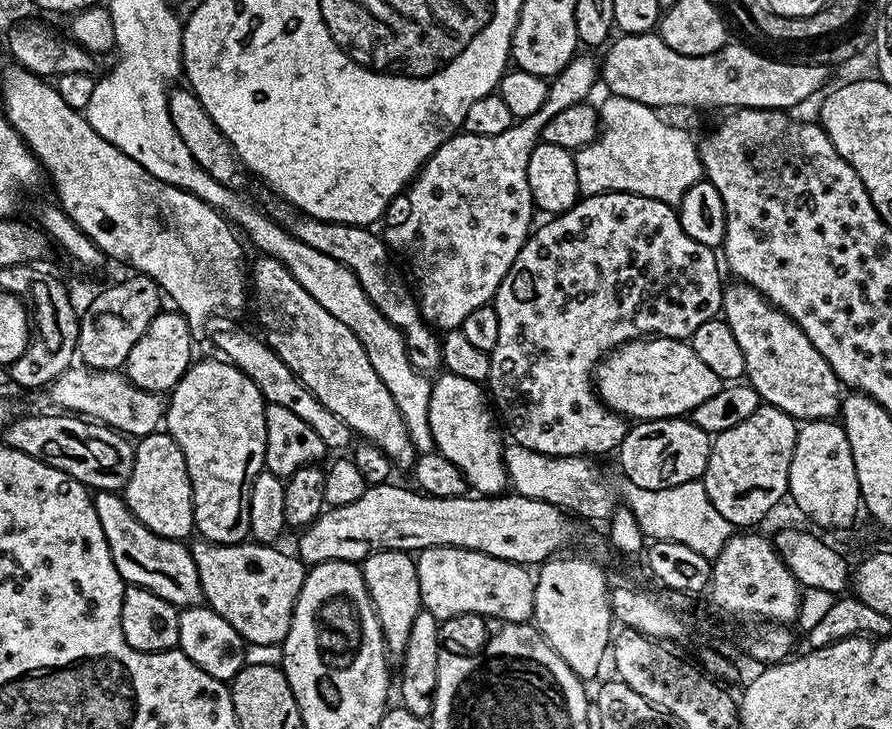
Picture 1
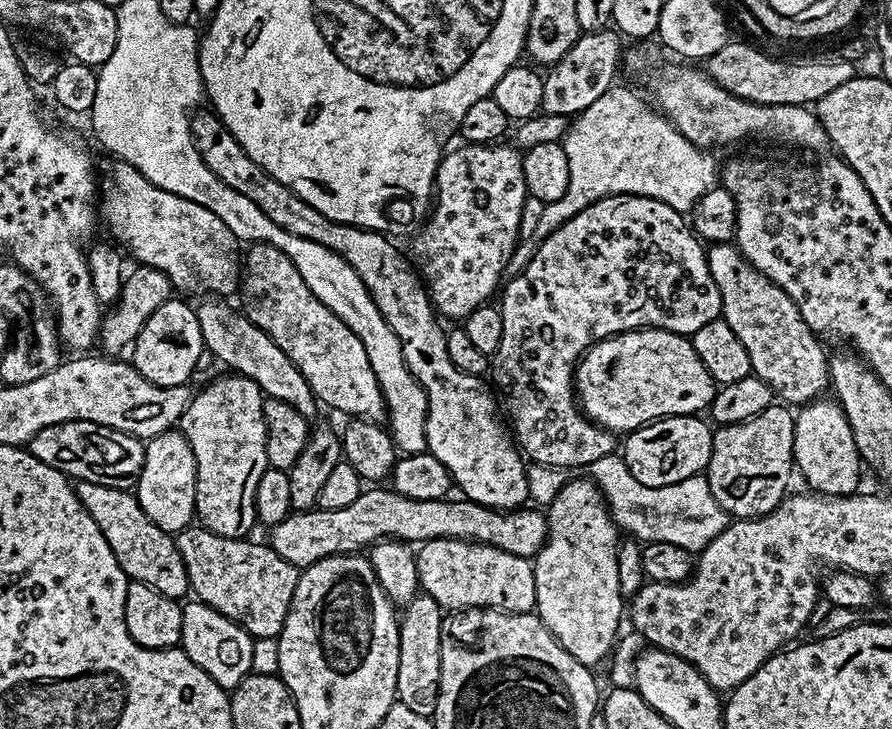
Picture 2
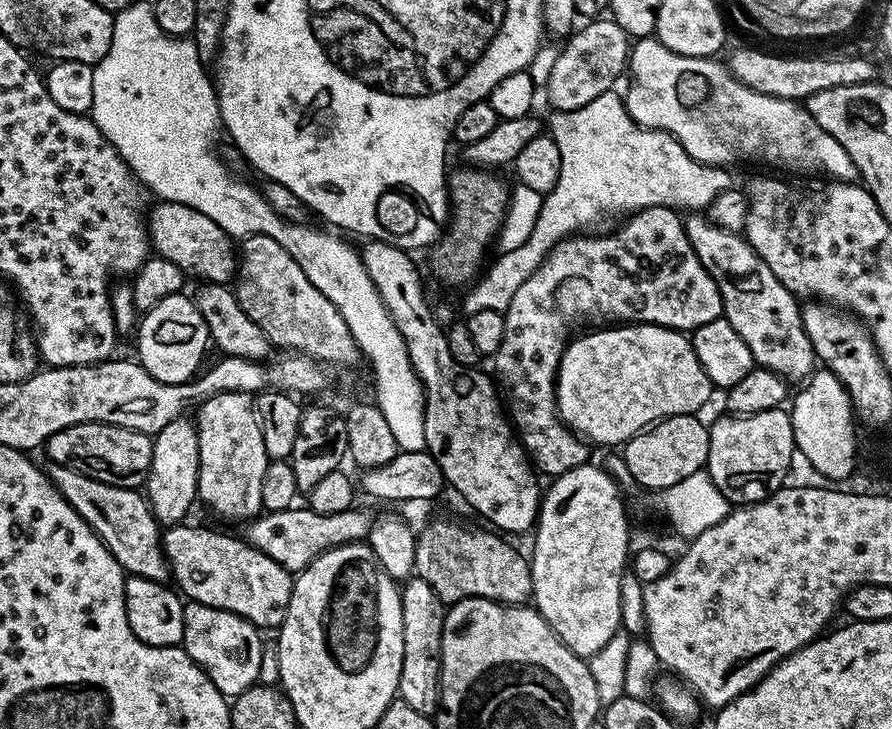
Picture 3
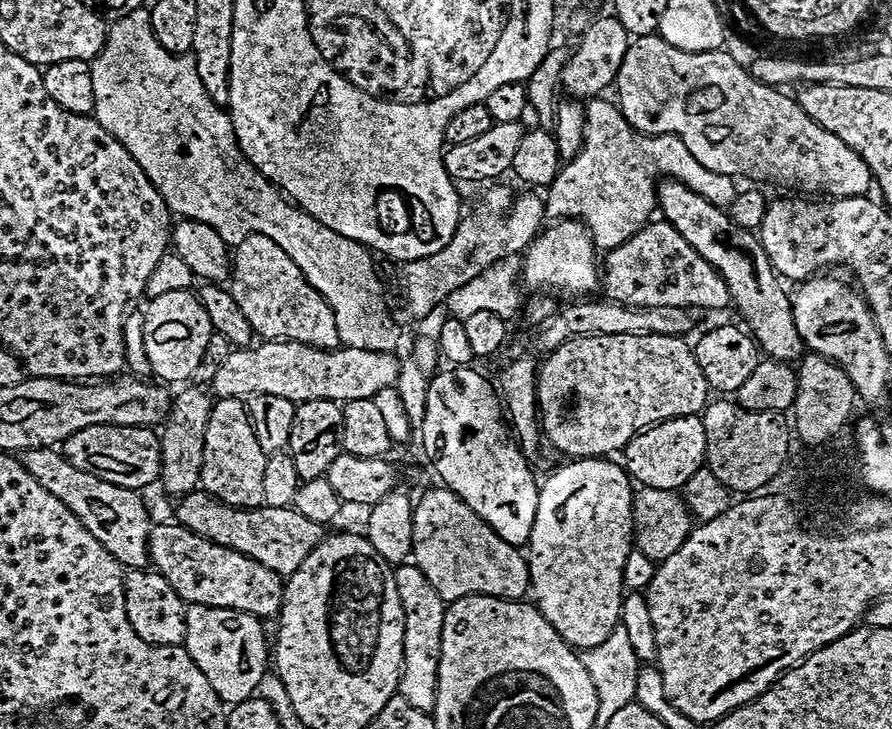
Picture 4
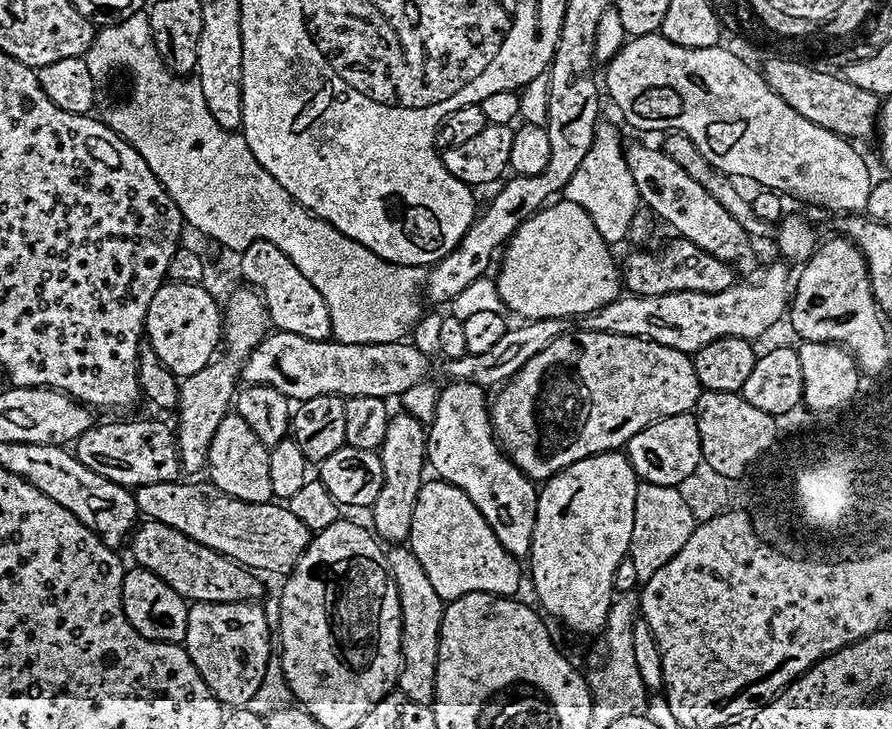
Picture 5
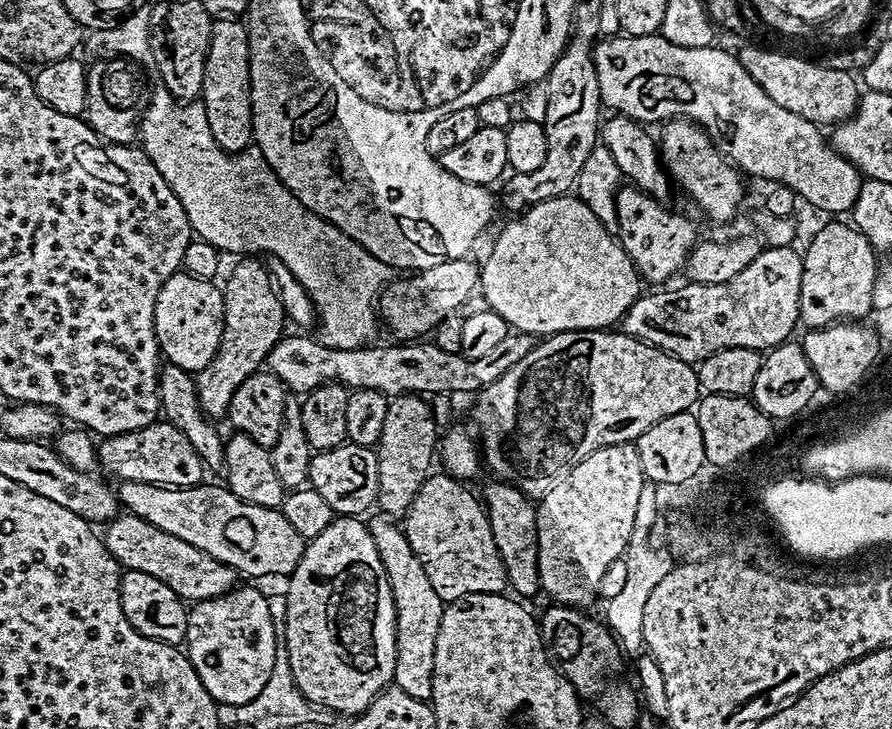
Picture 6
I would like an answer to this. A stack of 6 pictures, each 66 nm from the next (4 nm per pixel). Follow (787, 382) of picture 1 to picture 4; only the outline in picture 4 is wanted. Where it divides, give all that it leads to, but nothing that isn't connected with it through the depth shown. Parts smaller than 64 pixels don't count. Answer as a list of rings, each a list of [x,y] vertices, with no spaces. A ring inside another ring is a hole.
[[[671,178],[657,185],[657,205],[663,219],[672,224],[682,238],[690,242],[700,257],[710,262],[726,282],[729,301],[742,314],[745,327],[761,351],[784,363],[799,361],[806,347],[796,330],[791,312],[791,297],[782,288],[779,275],[766,257],[759,237],[749,228],[738,226],[725,209],[710,203],[700,194]]]

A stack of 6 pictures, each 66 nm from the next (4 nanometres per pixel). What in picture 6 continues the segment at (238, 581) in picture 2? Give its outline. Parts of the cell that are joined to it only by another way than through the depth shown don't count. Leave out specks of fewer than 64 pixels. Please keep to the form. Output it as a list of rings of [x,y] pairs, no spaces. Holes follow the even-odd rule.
[[[131,514],[117,515],[107,525],[102,539],[108,547],[108,553],[116,559],[121,569],[133,572],[142,570],[142,574],[151,574],[158,582],[166,582],[174,594],[178,594],[185,602],[209,600],[224,596],[238,584],[236,569],[224,564],[218,558],[198,550],[198,546],[190,546],[190,542],[182,542],[182,538],[174,538],[174,534],[166,534],[166,530],[158,530],[150,522]]]

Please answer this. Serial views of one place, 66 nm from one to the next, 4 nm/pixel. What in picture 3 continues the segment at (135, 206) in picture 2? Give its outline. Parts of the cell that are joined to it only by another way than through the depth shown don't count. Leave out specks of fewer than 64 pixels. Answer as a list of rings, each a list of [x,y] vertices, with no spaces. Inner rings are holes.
[[[160,202],[146,216],[148,239],[155,255],[181,268],[185,277],[197,276],[200,282],[227,285],[236,275],[238,267],[237,249],[232,249],[233,237],[227,236],[206,214],[185,204]]]

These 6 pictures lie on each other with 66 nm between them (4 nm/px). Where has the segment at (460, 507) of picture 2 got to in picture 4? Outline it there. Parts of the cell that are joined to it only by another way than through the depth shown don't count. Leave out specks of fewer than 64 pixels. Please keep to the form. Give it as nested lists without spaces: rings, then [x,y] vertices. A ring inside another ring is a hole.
[[[203,490],[190,492],[186,496],[179,497],[177,504],[180,505],[176,508],[175,523],[194,530],[194,534],[202,534],[202,538],[210,538],[210,542],[218,542],[222,546],[233,548],[258,562],[262,562],[262,566],[274,570],[282,578],[287,578],[292,575],[294,570],[298,570],[298,566],[302,566],[302,562],[308,557],[310,550],[314,550],[314,546],[318,546],[322,539],[322,526],[318,522],[310,522],[310,518],[302,518],[302,514],[298,514],[296,509],[291,506],[284,508],[269,508],[267,506],[235,508]]]

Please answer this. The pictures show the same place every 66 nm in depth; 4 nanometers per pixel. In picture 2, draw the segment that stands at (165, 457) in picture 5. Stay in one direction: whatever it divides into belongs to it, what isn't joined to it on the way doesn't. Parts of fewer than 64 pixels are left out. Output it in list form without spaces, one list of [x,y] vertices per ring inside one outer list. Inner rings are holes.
[[[71,420],[38,430],[26,448],[34,458],[46,462],[46,466],[54,466],[54,470],[73,481],[85,480],[98,486],[132,490],[142,474],[144,445],[145,441],[139,436],[131,436],[122,430],[114,430],[98,422]]]

